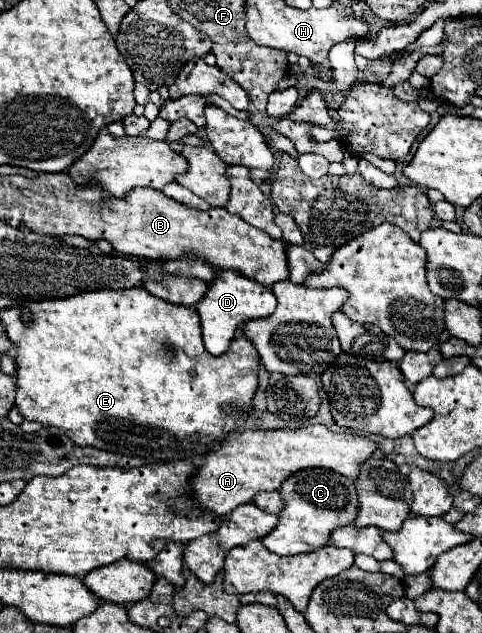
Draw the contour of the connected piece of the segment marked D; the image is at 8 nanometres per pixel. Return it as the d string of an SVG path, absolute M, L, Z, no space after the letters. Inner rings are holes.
M221 271L209 285L207 295L195 305L195 309L201 317L205 349L211 355L223 355L229 349L229 343L231 343L239 323L243 323L247 319L269 317L275 311L275 307L277 307L277 299L269 287L263 287L261 283L247 279L235 271Z

